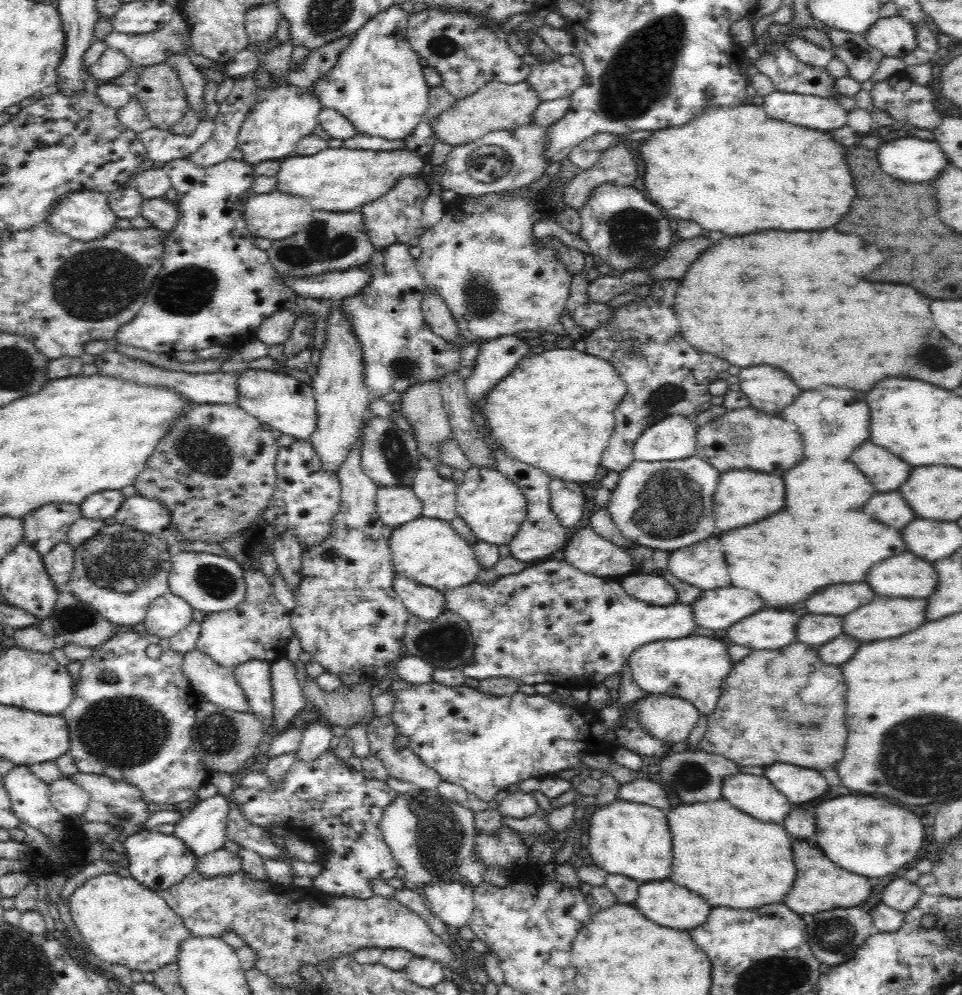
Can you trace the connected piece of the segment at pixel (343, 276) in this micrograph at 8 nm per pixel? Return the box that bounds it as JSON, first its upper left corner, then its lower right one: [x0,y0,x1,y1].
[284,267,371,302]

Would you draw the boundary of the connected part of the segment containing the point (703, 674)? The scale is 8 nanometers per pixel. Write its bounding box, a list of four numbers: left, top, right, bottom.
[627,636,732,715]

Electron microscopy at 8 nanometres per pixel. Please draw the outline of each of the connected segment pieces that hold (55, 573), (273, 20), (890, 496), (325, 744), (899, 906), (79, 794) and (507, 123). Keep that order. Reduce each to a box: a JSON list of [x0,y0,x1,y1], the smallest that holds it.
[[43,541,75,590],[245,3,282,48],[864,492,914,528],[295,722,333,762],[882,877,923,912],[49,777,89,821],[430,80,540,147]]

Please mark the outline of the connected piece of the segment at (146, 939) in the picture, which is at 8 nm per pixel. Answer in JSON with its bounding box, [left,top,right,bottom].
[67,872,192,973]

